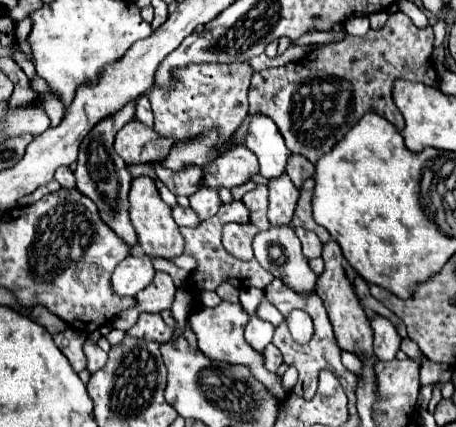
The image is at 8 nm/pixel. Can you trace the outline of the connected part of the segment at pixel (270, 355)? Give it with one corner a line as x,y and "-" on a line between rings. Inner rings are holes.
267,345
267,349
265,349
263,355
265,355
265,369
271,371
271,373
275,373
281,367
281,363
283,363
283,357
281,357
279,349
275,345

